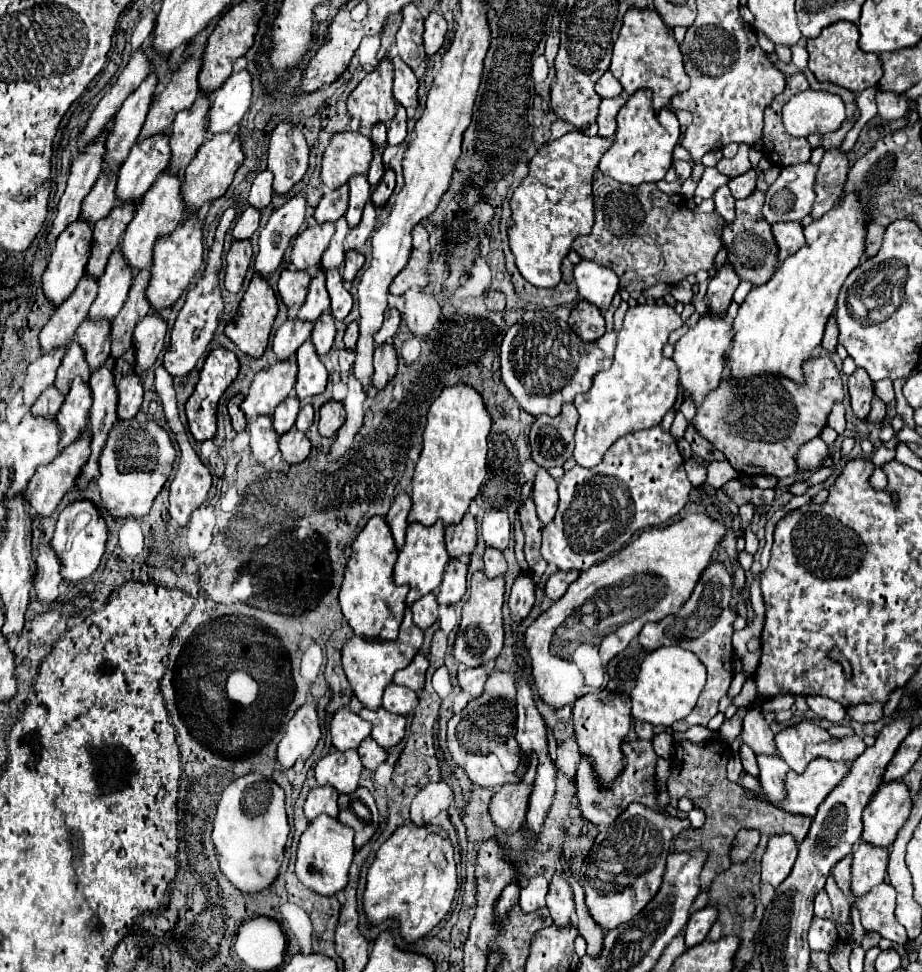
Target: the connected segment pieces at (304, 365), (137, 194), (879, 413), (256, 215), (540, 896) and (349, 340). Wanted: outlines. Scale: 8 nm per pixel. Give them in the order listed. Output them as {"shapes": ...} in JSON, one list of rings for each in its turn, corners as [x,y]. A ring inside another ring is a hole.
{"shapes":[[[[306,340],[304,346],[296,352],[296,362],[298,362],[298,382],[296,382],[298,400],[322,394],[326,390],[328,374],[310,340]]],[[[158,134],[154,138],[146,138],[142,144],[134,144],[118,174],[116,198],[120,204],[138,204],[158,174],[166,168],[168,160],[168,134]]],[[[874,398],[872,400],[872,412],[870,412],[870,416],[866,420],[870,424],[876,424],[876,422],[884,422],[886,420],[886,404],[880,398]]],[[[248,206],[248,208],[242,212],[240,220],[236,222],[236,226],[234,226],[234,230],[232,230],[234,240],[250,238],[250,236],[256,232],[258,224],[260,224],[260,210],[254,210],[254,206]]],[[[534,876],[526,888],[520,892],[520,908],[522,912],[530,914],[536,912],[546,904],[546,890],[548,890],[548,880],[544,876]]],[[[350,322],[346,328],[344,344],[348,350],[356,350],[356,342],[358,342],[358,322]]]]}

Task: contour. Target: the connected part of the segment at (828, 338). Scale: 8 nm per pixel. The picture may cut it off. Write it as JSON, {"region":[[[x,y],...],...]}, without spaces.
{"region":[[[832,316],[832,318],[828,320],[828,324],[826,324],[826,334],[824,334],[822,346],[824,346],[826,350],[830,350],[830,352],[834,352],[836,346],[838,346],[838,322],[836,322],[834,316]]]}

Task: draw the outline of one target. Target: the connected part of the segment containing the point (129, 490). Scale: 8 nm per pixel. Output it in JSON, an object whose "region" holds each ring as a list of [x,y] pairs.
{"region":[[[120,420],[114,424],[108,442],[100,454],[100,476],[98,488],[102,502],[112,518],[146,516],[152,508],[154,498],[162,490],[170,476],[174,462],[174,446],[166,430],[156,422],[148,420],[140,424],[138,420]]]}

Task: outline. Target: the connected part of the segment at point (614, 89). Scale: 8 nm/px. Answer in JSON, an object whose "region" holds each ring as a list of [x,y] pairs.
{"region":[[[604,72],[604,76],[596,82],[596,92],[602,98],[614,98],[614,96],[620,96],[624,90],[622,90],[622,84],[618,82],[618,78],[614,78],[610,72]]]}

